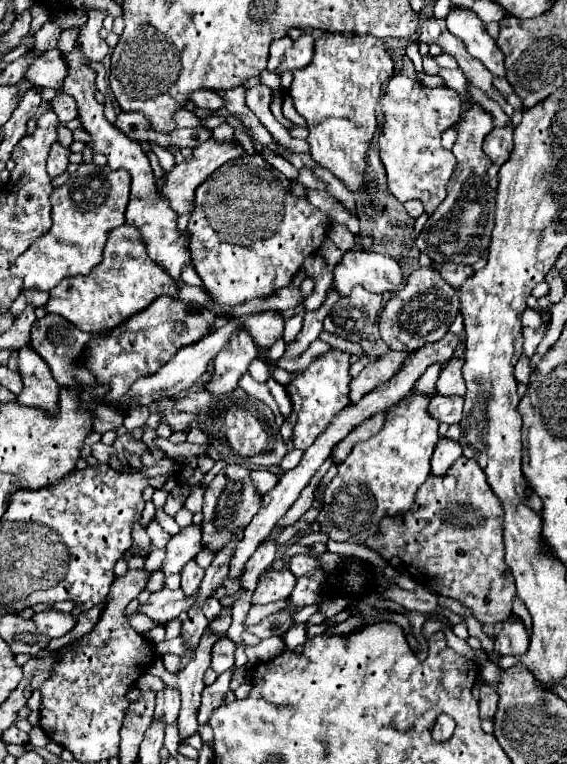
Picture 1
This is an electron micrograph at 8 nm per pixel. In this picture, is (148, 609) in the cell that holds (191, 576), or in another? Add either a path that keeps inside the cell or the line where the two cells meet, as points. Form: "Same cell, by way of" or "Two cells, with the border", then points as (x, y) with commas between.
Two cells, with the border (180, 589), (182, 590), (182, 595), (185, 595), (186, 599), (191, 599), (194, 595), (196, 595)

